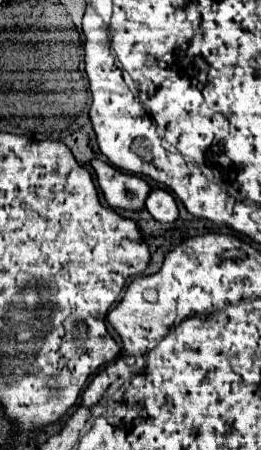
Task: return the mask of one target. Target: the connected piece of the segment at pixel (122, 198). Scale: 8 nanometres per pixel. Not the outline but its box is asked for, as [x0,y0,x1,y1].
[92,159,150,213]

